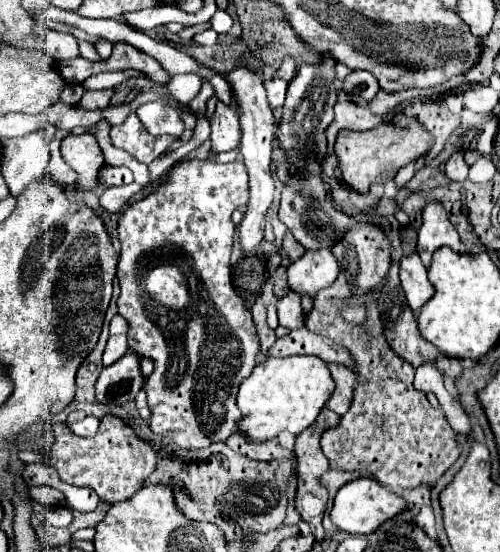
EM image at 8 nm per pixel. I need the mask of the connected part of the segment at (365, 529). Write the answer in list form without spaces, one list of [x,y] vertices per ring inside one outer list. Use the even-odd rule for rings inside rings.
[[[358,477],[338,489],[338,493],[334,497],[334,507],[330,511],[330,519],[340,531],[358,535],[358,533],[372,533],[376,527],[380,527],[384,521],[392,519],[402,509],[406,509],[406,501],[400,495],[388,491],[372,477]]]

